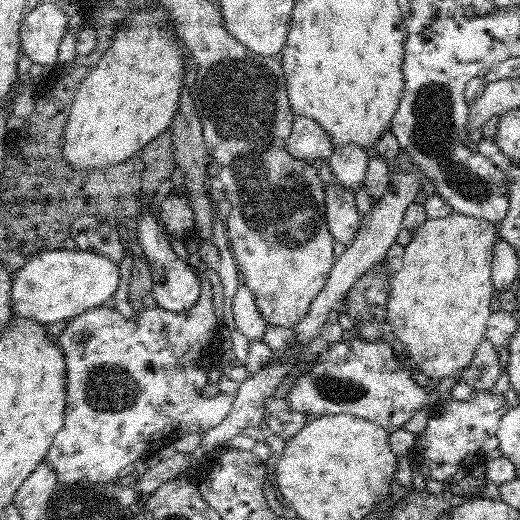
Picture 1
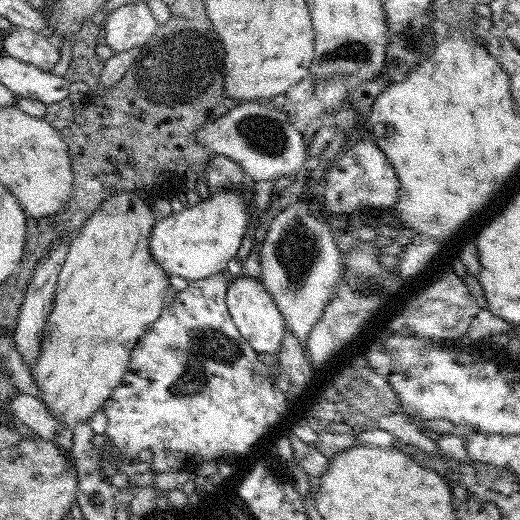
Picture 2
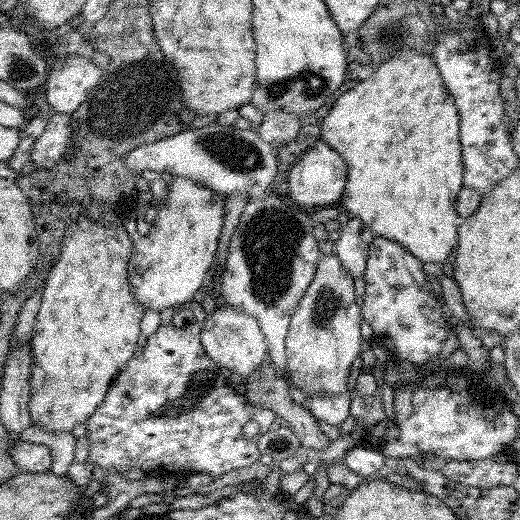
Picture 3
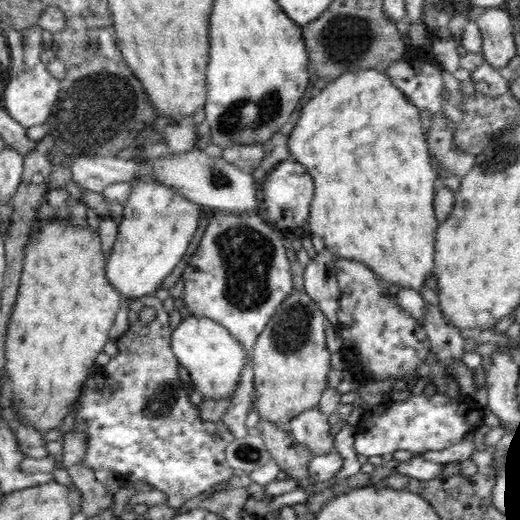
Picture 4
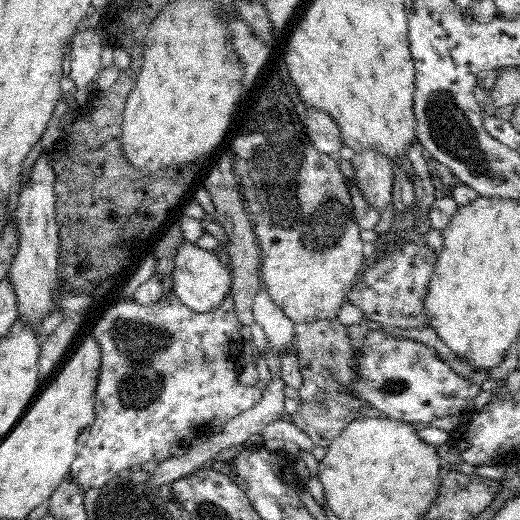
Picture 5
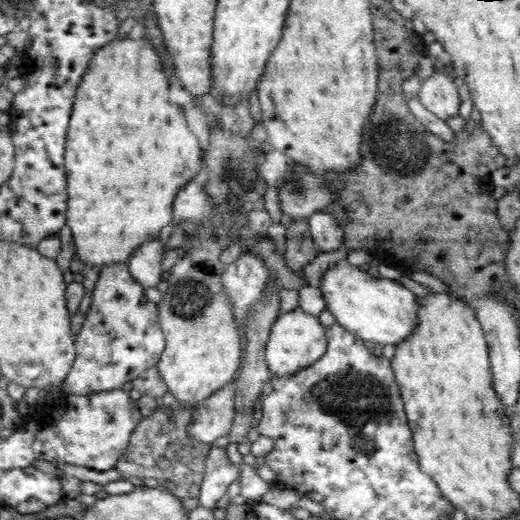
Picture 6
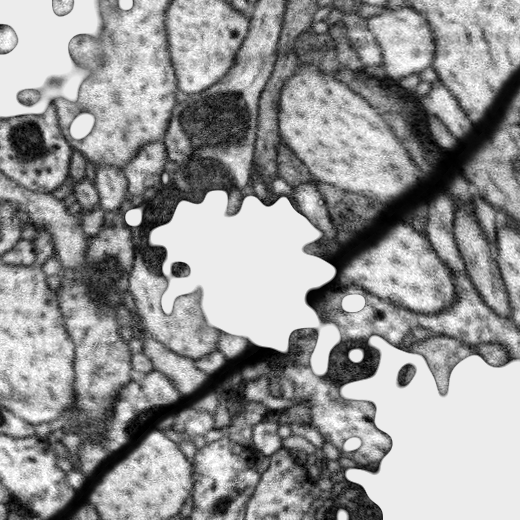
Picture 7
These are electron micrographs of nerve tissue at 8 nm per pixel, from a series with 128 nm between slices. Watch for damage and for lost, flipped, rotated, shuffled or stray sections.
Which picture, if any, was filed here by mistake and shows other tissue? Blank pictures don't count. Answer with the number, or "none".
none

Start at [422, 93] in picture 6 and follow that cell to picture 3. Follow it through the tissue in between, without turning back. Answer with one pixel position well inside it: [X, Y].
[72, 78]

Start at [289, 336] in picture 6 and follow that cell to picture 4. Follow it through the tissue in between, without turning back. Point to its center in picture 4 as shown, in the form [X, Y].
[215, 361]

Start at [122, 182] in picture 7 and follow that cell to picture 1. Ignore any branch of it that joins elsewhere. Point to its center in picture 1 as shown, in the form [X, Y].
[349, 162]

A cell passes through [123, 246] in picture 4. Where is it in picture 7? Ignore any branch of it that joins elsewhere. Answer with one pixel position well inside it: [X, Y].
[403, 264]

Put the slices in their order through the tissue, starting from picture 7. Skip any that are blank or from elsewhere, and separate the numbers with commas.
7, 1, 5, 6, 2, 3, 4

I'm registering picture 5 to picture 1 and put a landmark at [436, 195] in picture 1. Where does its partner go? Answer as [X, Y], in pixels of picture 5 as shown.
[464, 184]

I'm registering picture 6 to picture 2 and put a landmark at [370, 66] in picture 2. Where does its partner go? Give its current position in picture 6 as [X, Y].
[207, 113]

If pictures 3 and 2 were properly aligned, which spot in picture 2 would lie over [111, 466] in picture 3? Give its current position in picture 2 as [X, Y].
[136, 440]

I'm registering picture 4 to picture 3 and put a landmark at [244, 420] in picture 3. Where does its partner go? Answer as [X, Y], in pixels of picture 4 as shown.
[211, 429]

